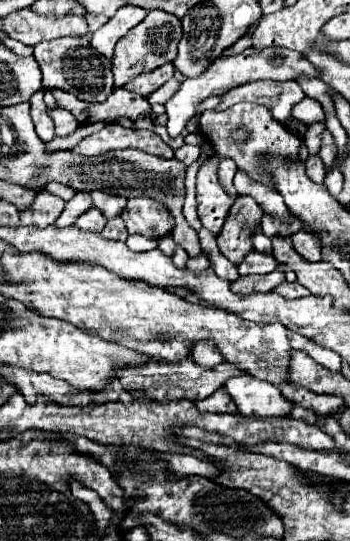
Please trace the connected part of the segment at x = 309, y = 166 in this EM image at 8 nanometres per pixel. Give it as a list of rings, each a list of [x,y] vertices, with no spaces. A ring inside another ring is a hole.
[[[308,156],[308,160],[306,160],[306,174],[308,174],[316,184],[322,184],[322,182],[324,182],[326,170],[324,170],[324,164],[322,164],[322,160],[320,160],[318,156]]]

